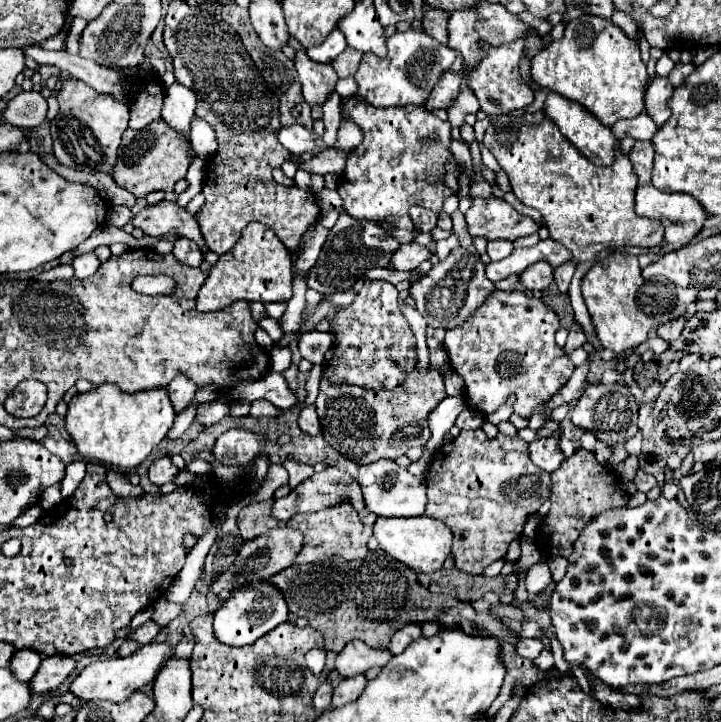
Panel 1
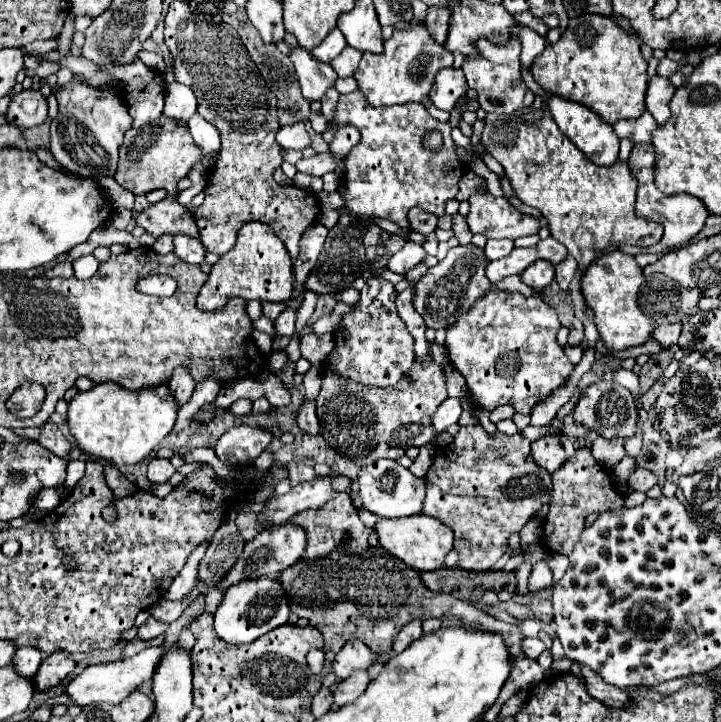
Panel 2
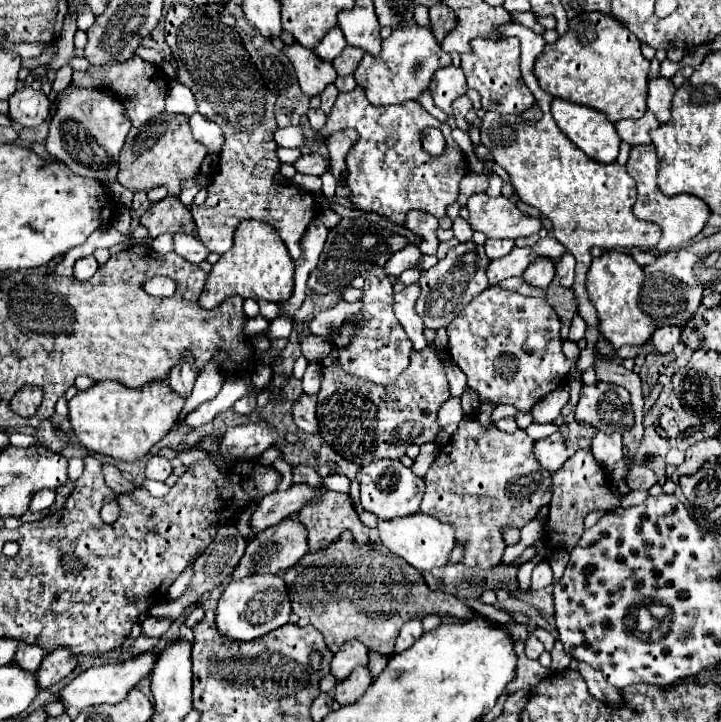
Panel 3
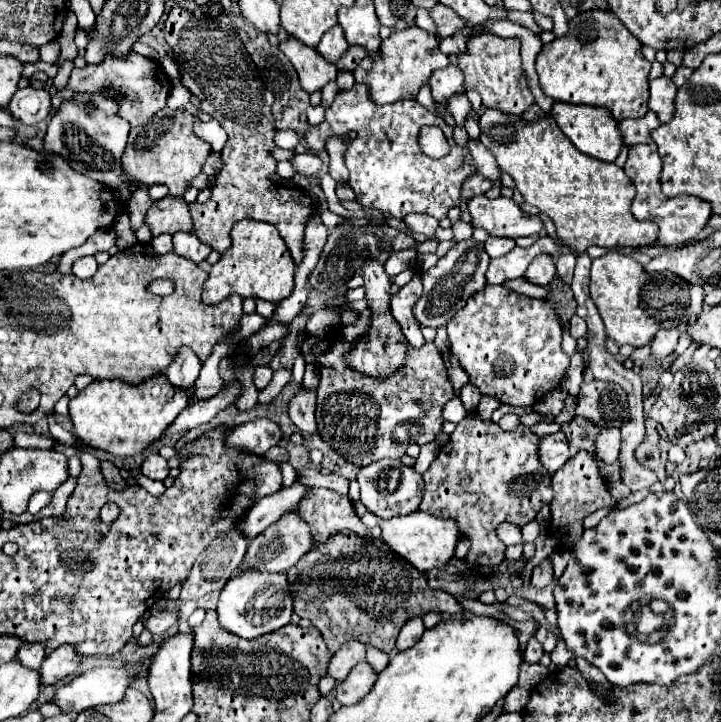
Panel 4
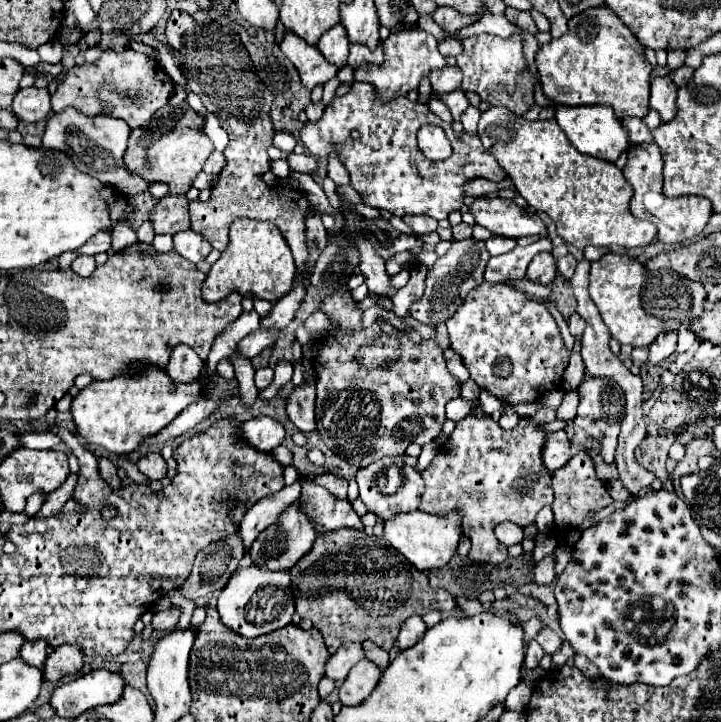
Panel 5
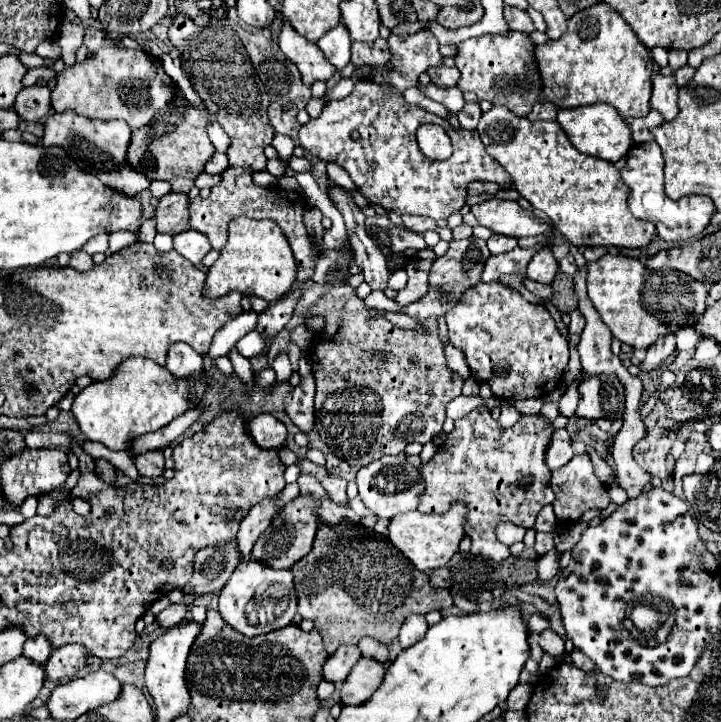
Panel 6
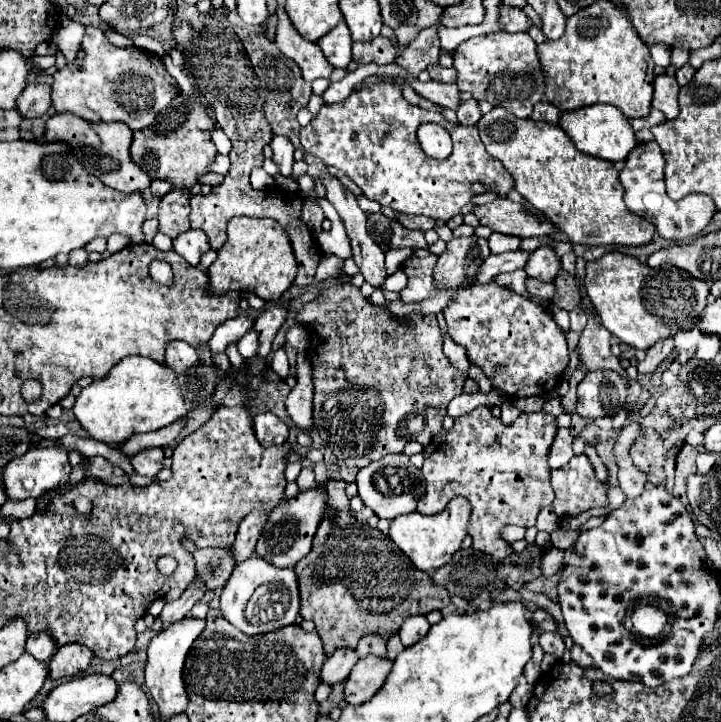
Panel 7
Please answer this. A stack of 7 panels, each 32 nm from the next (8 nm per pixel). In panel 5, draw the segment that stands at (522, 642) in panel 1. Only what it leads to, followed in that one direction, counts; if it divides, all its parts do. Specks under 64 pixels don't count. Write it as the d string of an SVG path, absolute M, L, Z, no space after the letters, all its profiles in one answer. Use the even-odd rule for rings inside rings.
M530 640L530 644L526 646L526 666L528 668L536 668L536 664L540 662L542 656L544 656L542 646L536 640Z

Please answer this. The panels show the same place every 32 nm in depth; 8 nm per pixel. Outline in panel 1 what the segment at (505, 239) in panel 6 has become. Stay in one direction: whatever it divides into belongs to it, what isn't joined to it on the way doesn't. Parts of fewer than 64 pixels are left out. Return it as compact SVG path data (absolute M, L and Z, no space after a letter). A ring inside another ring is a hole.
M494 240L492 244L488 244L488 256L490 256L492 262L510 256L512 250L514 250L514 248L512 248L512 242L508 242L508 240L500 240L500 242Z

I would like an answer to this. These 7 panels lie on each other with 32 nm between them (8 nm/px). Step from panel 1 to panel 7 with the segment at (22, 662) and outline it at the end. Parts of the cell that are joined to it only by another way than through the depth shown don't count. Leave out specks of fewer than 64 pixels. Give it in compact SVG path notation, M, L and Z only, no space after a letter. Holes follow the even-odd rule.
M40 632L36 636L30 636L26 640L26 654L34 656L38 662L50 660L50 656L54 654L54 650L56 650L54 640L48 640L48 636L44 636L44 632Z

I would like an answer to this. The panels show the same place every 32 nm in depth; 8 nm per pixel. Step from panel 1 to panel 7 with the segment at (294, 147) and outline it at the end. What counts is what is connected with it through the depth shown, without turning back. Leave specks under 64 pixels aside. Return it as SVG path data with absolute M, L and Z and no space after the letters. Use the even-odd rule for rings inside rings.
M274 136L270 142L274 150L274 162L280 166L280 174L292 174L292 160L294 160L294 146L286 136Z

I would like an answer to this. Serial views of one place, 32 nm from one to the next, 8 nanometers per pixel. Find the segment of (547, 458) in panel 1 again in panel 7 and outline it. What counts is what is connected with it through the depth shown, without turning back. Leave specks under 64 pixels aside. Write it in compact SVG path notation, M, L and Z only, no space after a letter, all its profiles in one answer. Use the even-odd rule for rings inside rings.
M558 428L556 436L554 436L554 442L552 442L552 448L548 452L548 464L550 464L552 470L562 468L574 456L572 440L574 440L574 436L572 436L572 432L568 428Z

